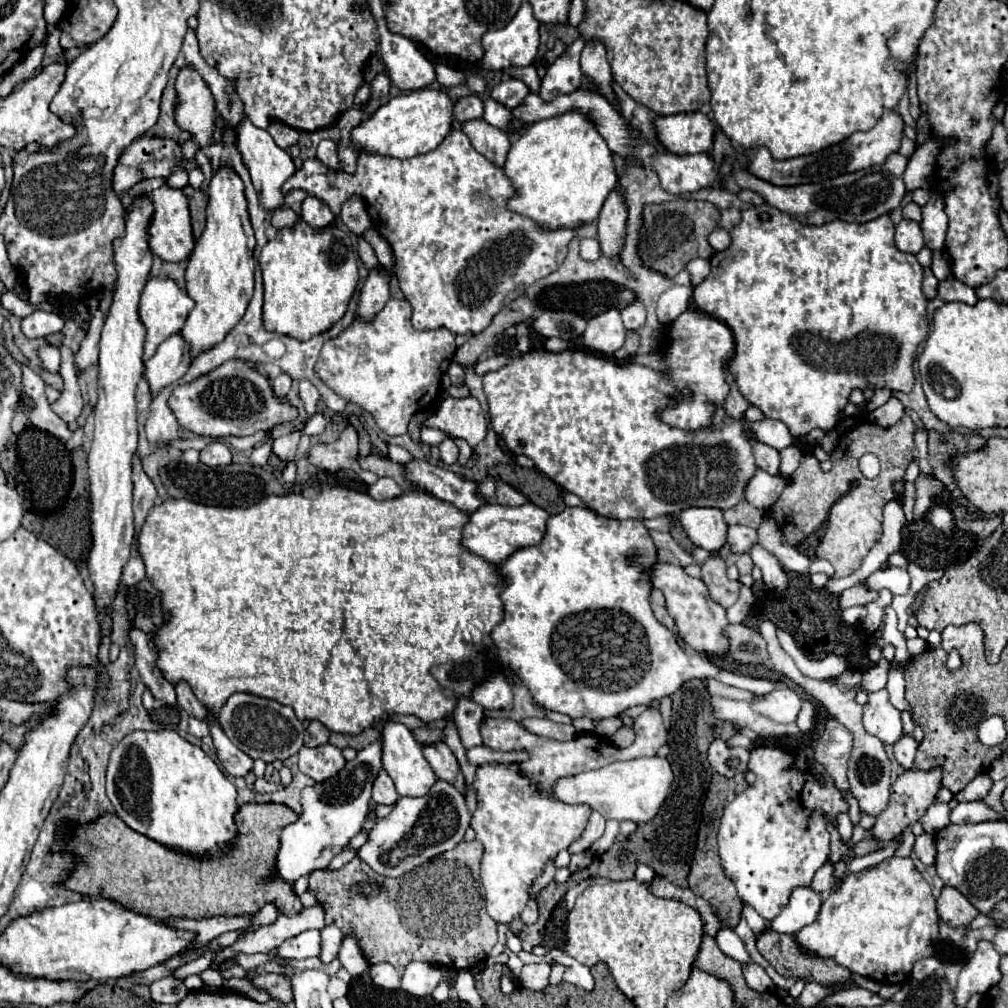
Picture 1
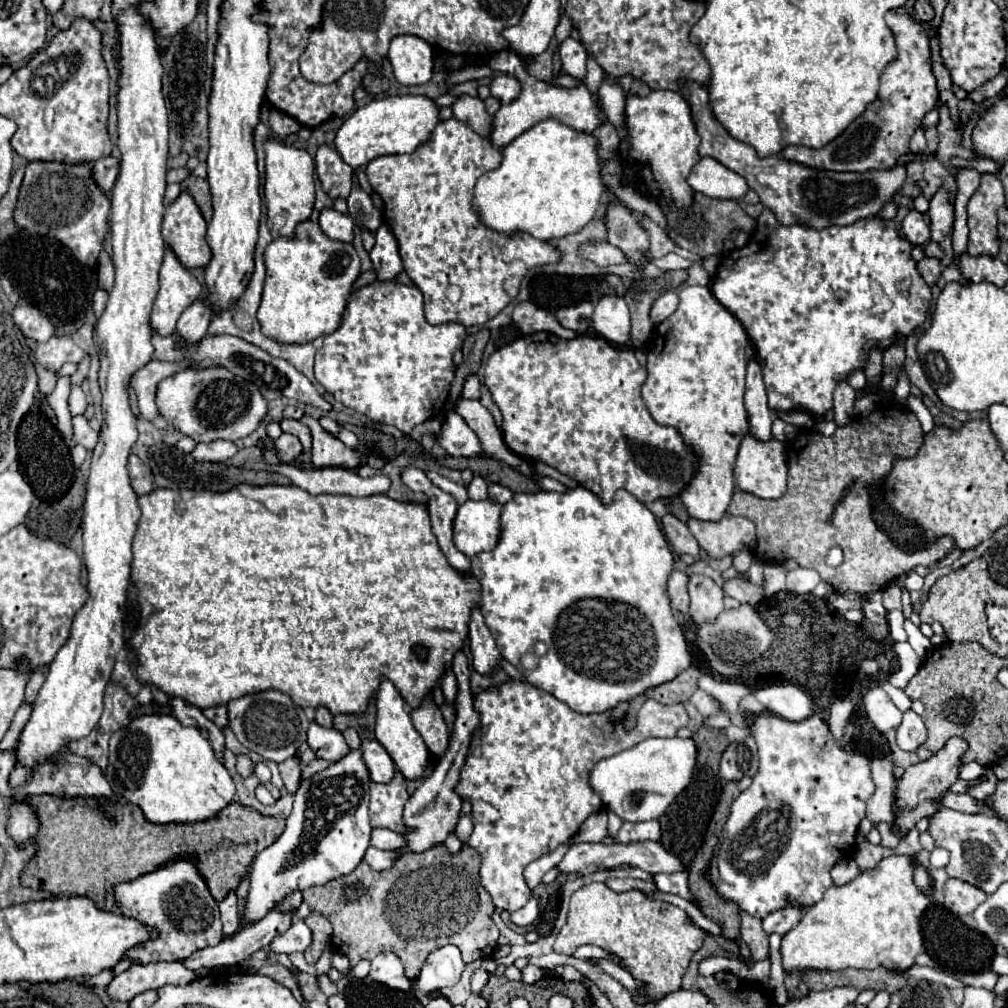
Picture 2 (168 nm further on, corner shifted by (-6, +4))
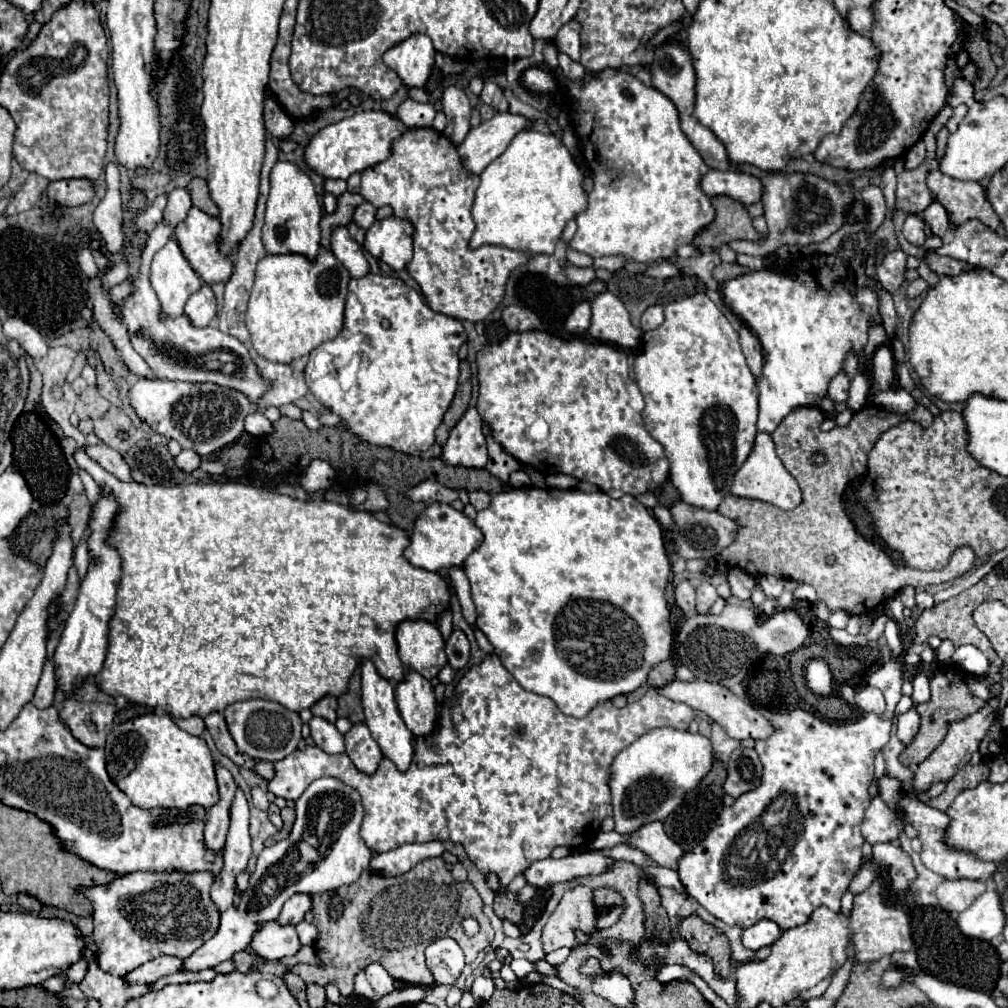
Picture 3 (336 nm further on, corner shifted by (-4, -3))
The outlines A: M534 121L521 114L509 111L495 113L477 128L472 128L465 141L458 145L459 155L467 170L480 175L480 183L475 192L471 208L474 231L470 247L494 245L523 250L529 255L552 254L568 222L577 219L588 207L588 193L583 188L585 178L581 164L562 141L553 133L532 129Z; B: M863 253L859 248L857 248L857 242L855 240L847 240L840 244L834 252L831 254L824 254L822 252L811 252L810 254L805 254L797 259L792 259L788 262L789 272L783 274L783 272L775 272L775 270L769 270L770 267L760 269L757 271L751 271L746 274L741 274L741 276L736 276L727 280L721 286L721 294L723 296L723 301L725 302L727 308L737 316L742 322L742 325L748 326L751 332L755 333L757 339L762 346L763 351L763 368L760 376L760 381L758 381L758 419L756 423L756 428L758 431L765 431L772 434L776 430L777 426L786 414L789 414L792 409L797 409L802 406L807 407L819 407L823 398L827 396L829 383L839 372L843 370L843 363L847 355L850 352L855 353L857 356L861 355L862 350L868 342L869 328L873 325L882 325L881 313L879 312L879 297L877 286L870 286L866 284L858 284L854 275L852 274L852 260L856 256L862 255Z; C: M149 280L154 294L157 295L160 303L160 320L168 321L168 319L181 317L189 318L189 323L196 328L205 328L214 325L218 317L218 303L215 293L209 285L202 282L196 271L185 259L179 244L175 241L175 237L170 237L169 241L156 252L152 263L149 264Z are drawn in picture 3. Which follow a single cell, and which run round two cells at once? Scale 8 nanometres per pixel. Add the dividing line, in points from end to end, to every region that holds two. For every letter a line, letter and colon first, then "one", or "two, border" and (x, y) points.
A: two, border (531, 129), (521, 130), (504, 150), (480, 172), (480, 175)
B: one
C: two, border (205, 284), (188, 298), (184, 304), (183, 314)

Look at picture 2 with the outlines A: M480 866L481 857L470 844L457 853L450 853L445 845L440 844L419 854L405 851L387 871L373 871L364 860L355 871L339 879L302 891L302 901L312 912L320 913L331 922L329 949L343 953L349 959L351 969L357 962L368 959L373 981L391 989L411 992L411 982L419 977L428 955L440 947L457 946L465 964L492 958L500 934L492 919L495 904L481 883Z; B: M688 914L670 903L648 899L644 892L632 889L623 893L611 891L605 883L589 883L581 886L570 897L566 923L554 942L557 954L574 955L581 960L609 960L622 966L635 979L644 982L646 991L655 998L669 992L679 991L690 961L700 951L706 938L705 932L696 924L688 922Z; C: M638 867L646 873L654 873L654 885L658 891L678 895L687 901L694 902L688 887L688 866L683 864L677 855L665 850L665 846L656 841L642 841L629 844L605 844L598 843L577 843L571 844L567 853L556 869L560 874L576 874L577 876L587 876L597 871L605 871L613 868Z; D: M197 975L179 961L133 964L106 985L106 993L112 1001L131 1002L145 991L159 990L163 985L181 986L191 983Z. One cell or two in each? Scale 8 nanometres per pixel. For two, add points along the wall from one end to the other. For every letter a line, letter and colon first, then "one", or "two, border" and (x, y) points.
A: two, border (369, 961), (381, 951), (392, 952), (400, 960), (404, 973), (411, 980)
B: two, border (573, 954), (579, 946), (591, 943), (615, 953), (621, 959), (622, 965)
C: two, border (686, 871), (658, 872), (654, 874)
D: one

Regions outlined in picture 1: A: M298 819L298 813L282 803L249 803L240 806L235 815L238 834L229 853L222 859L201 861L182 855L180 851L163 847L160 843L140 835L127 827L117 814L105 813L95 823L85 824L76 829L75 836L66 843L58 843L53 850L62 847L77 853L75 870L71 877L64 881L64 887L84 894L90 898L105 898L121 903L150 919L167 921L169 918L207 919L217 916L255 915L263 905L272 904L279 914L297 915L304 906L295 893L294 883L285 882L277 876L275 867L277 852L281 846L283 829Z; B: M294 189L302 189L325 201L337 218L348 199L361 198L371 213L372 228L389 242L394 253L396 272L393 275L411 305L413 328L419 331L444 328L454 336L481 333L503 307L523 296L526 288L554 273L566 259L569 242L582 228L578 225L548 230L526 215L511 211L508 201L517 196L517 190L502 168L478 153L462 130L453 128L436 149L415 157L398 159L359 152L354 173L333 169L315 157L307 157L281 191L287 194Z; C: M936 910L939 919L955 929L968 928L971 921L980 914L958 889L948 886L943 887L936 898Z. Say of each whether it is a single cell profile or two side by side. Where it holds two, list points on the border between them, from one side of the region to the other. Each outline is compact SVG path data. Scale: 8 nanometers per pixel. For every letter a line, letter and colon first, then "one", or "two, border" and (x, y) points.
A: one
B: one
C: one

